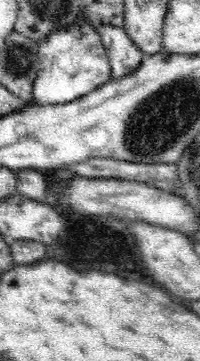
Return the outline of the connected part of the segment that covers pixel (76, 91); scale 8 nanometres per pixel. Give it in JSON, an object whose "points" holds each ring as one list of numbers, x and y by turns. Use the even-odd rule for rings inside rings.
{"points":[[80,16,75,23,57,27,37,43,41,67,33,84,33,103,45,106,69,103,101,87,112,77,107,51,98,30,87,18]]}

